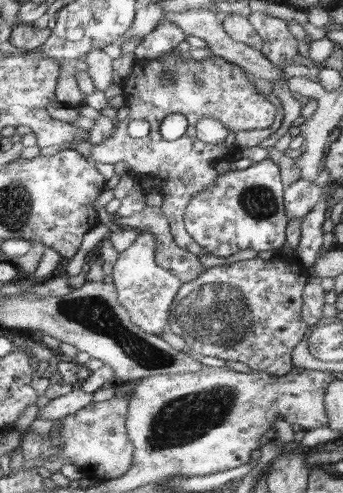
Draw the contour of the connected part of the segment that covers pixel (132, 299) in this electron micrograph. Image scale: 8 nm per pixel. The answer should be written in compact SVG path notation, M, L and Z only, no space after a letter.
M146 230L139 231L135 242L123 252L119 252L109 279L116 284L118 303L128 310L130 320L144 332L160 337L162 332L169 328L171 307L180 287L183 286L183 281L155 260L156 246L154 234Z

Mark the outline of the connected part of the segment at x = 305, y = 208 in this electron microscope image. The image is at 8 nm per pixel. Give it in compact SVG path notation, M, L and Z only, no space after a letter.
M298 179L290 183L288 190L284 192L288 218L301 221L320 201L320 195L322 195L322 187L312 180Z

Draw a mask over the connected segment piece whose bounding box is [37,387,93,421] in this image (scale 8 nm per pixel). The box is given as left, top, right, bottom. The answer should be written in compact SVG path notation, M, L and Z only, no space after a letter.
M76 387L71 392L50 399L48 404L37 411L40 420L61 420L65 416L74 414L80 409L87 407L93 400L93 394Z

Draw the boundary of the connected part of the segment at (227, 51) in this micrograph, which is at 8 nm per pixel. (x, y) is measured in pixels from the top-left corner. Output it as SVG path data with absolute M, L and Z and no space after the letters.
M198 9L186 12L180 12L179 14L165 14L163 20L158 22L157 26L161 26L163 23L170 22L181 28L187 36L195 36L196 38L204 39L209 45L212 51L212 56L219 57L226 60L229 64L237 65L242 68L244 72L250 73L257 78L266 79L266 81L273 82L273 80L281 80L281 82L288 82L283 73L279 70L278 66L274 66L268 58L264 57L260 51L254 50L250 46L235 42L225 31L223 24L218 22L216 14L209 12L208 9Z

